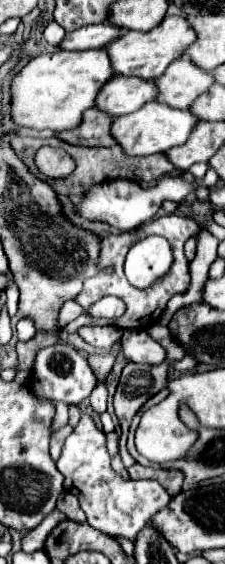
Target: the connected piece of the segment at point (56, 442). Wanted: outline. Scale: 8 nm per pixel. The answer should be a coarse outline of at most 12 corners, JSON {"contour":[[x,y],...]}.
{"contour":[[65,425],[51,435],[51,457],[59,459],[61,447],[73,427]]}

